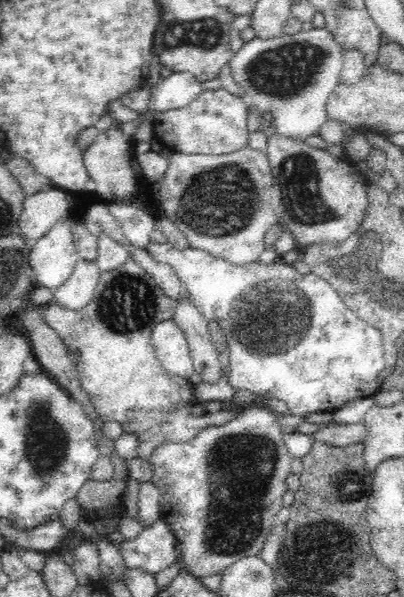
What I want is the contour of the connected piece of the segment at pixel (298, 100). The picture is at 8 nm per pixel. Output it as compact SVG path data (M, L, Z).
M328 29L302 31L294 37L280 35L272 39L252 39L240 43L240 49L232 53L232 79L236 87L252 95L252 107L258 115L272 121L276 133L290 137L292 141L304 141L316 135L328 121L326 103L342 81L344 49Z

